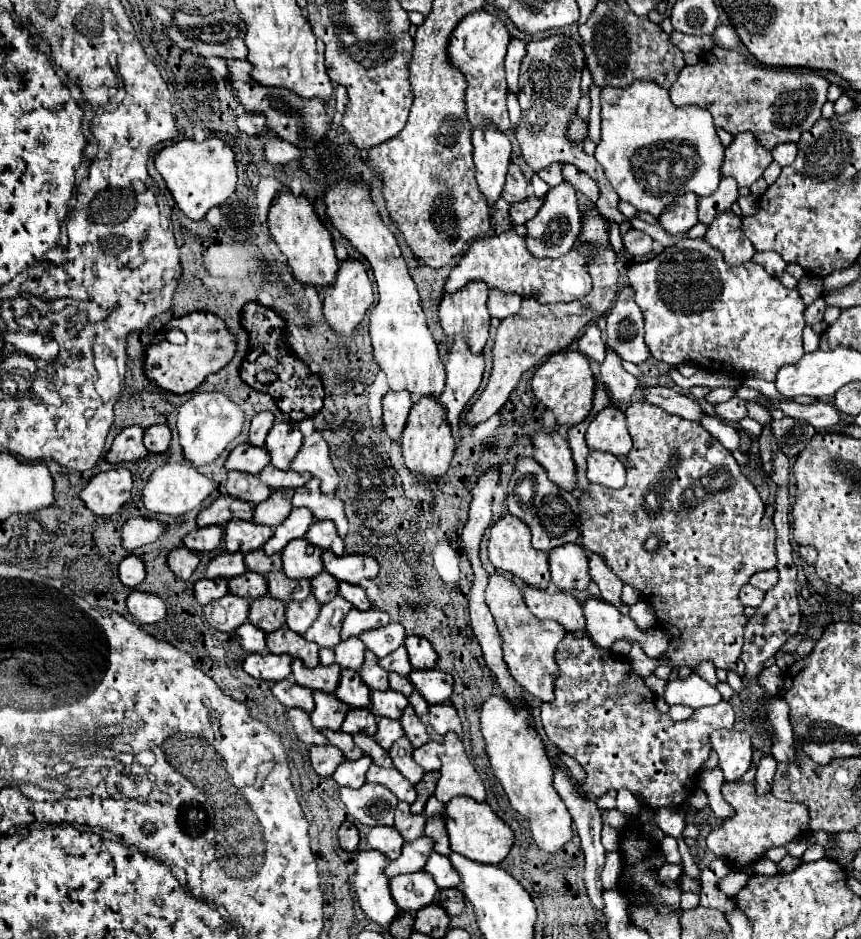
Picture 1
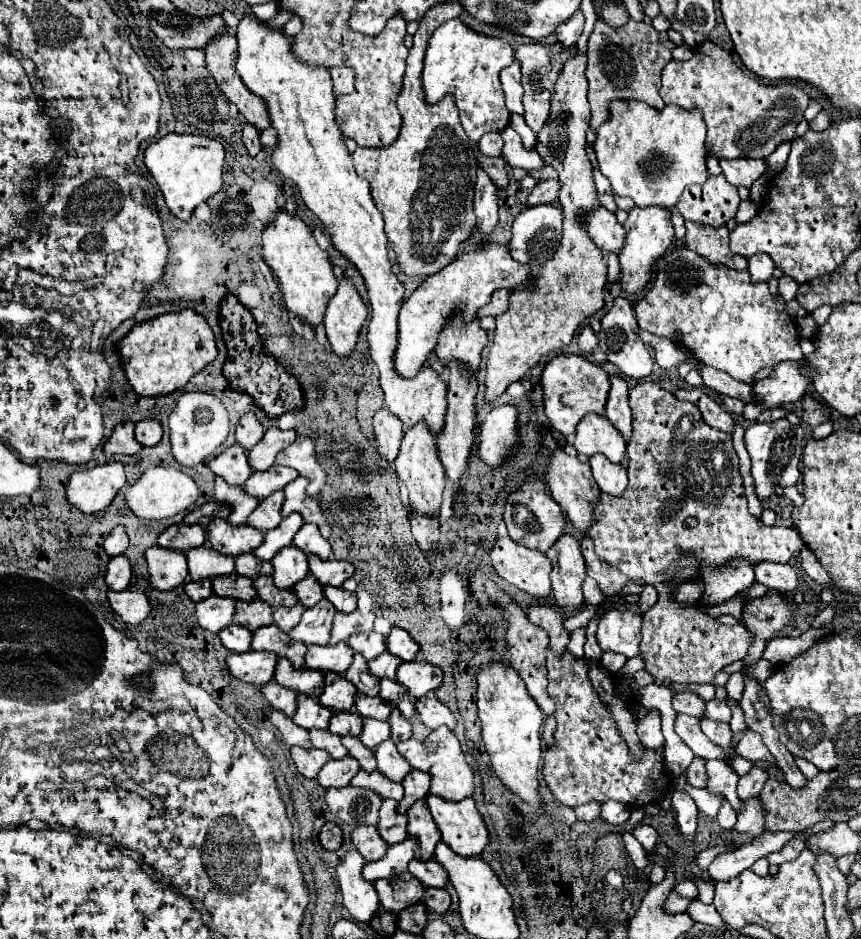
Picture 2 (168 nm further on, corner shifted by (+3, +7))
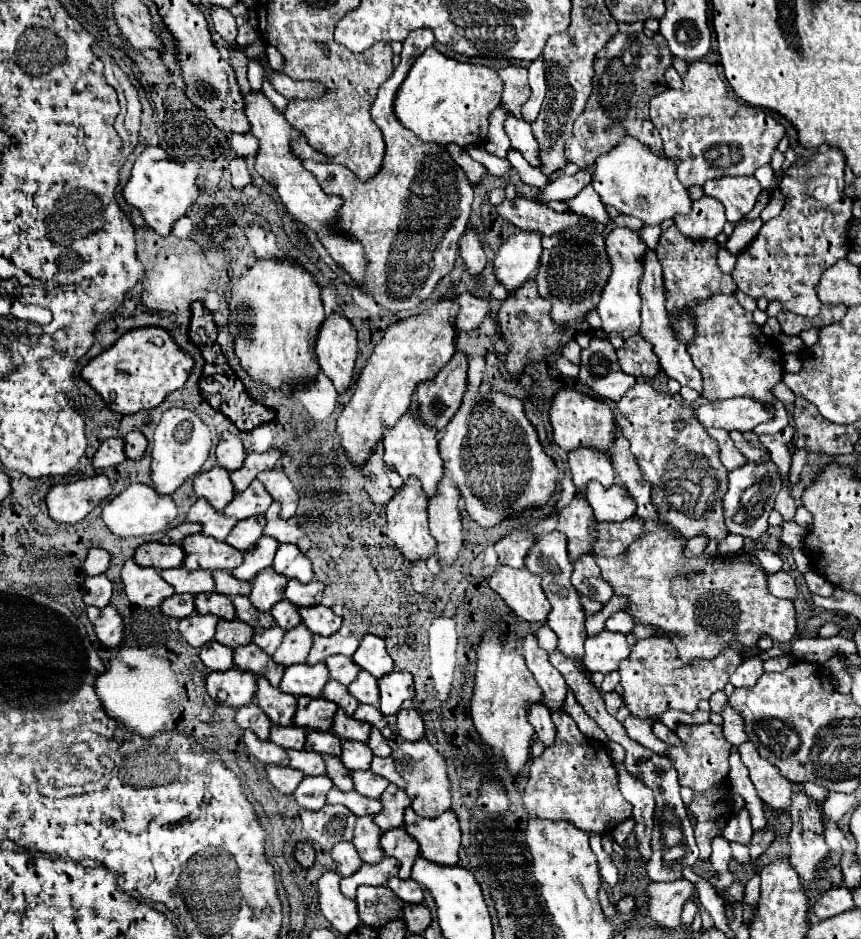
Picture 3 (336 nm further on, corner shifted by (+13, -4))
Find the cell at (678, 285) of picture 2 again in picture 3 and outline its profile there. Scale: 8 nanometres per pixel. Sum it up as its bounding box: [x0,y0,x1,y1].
[687,293,783,403]

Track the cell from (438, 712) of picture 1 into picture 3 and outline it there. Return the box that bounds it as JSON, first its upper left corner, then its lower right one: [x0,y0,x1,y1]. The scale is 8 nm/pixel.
[397,709,425,741]

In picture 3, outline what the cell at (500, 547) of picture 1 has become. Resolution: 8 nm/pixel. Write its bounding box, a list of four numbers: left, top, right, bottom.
[489,565,551,621]

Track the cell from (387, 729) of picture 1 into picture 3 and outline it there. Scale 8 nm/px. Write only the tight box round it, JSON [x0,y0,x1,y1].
[341,739,373,771]

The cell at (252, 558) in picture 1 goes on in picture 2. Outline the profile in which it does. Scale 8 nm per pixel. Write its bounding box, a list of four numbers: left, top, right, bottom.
[235,554,273,578]

